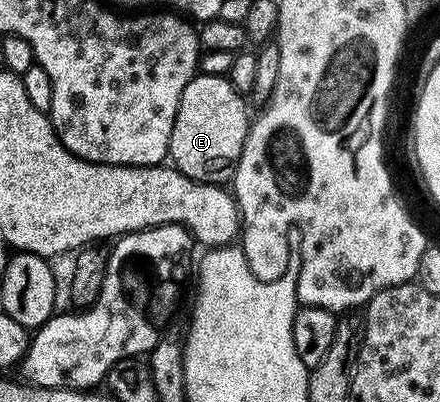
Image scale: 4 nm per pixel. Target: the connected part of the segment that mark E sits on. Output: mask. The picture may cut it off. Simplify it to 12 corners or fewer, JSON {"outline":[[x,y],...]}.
{"outline":[[228,76],[183,87],[168,160],[224,186],[251,124]]}

